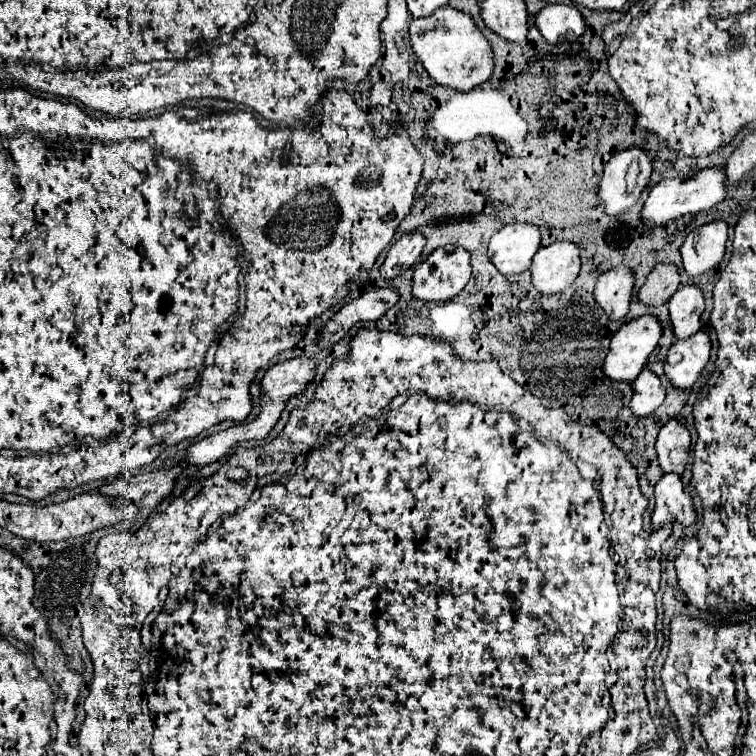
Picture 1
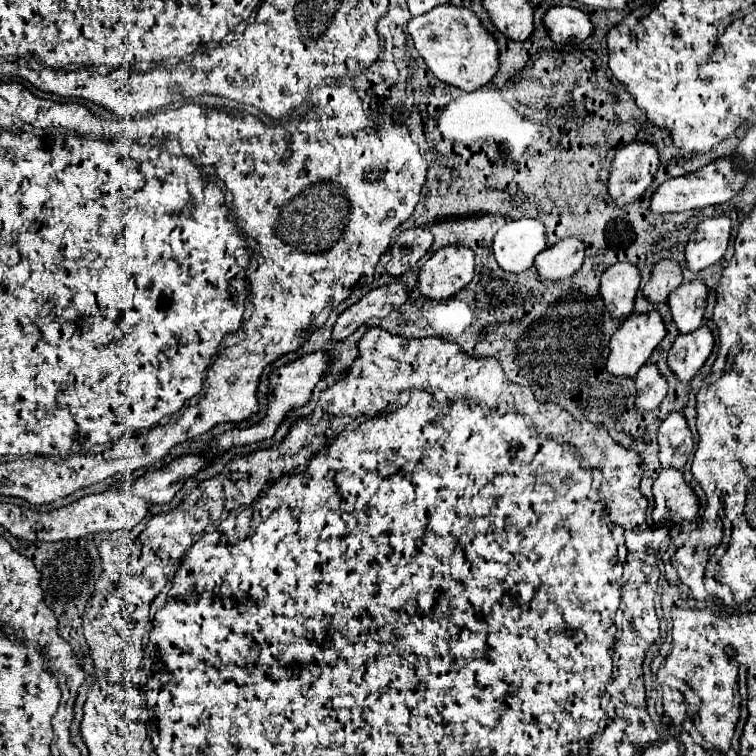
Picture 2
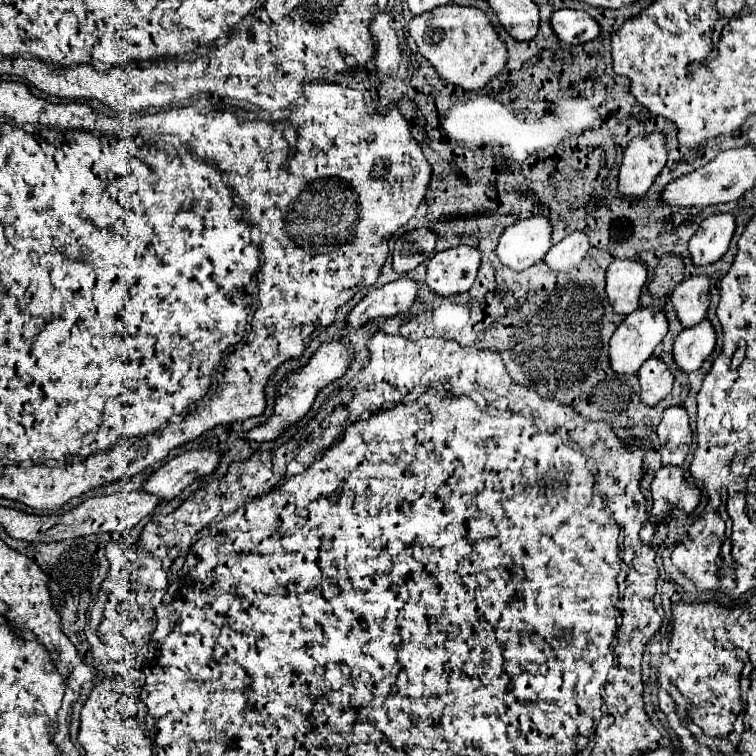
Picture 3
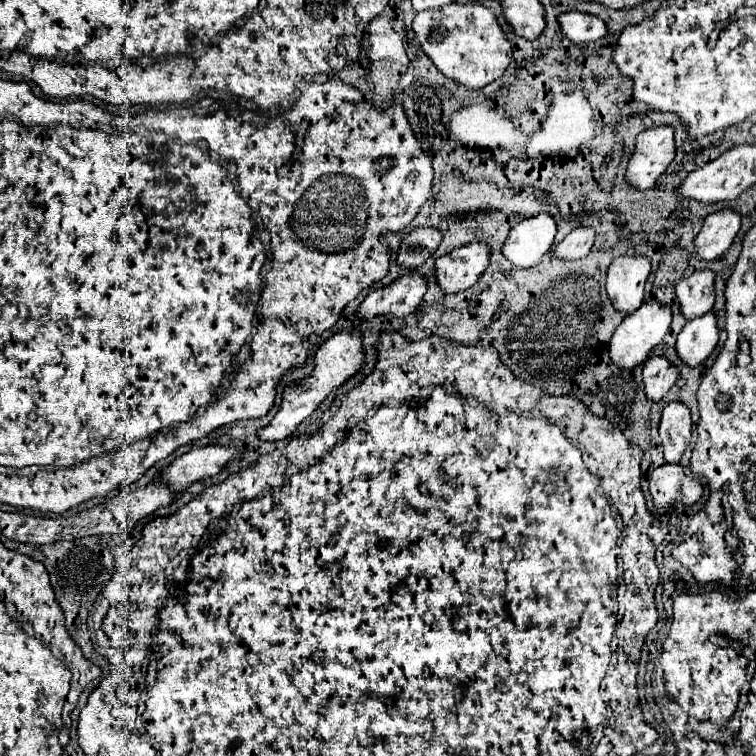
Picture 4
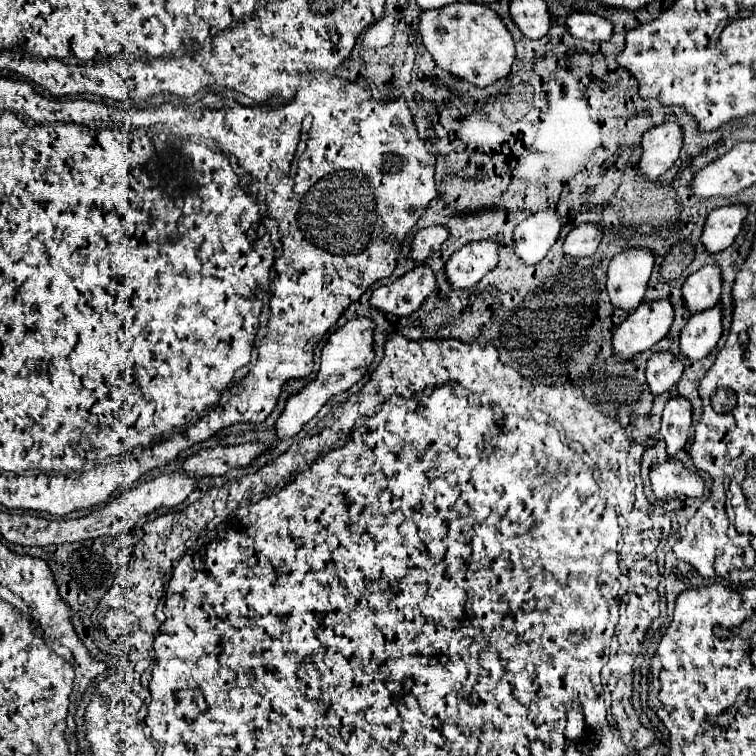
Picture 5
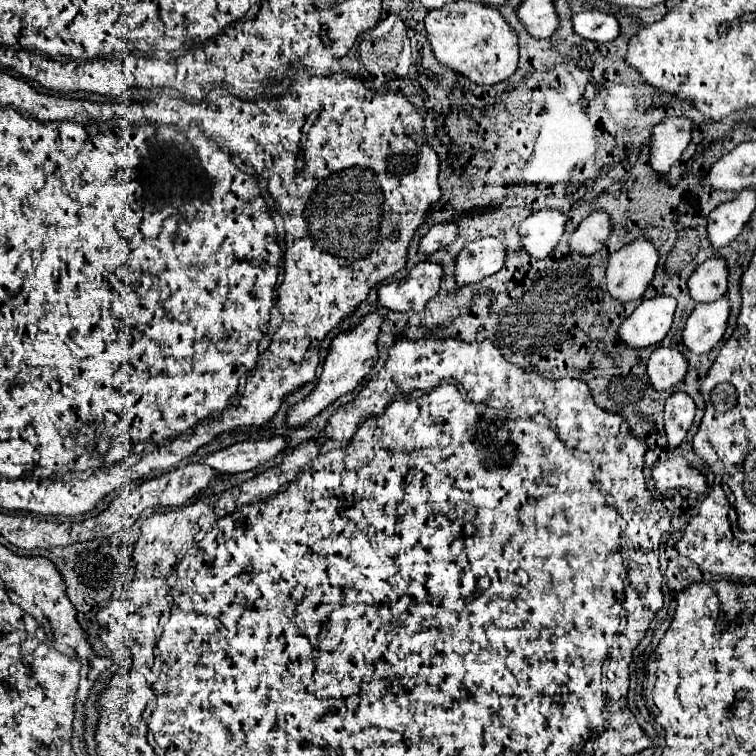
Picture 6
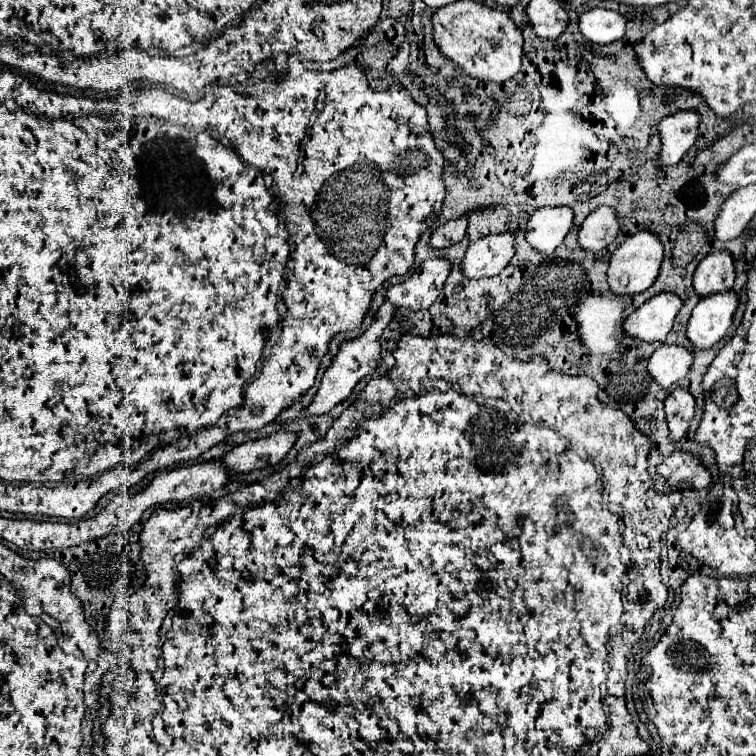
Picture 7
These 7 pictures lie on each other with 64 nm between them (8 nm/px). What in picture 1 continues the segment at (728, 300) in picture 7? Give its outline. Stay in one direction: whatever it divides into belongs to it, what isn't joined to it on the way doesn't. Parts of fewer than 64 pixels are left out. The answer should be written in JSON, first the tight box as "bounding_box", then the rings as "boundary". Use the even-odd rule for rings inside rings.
{"bounding_box":[664,330,712,390],"boundary":[[[704,330],[688,340],[676,340],[664,360],[666,378],[678,390],[688,390],[700,378],[700,372],[710,360],[712,342]]]}

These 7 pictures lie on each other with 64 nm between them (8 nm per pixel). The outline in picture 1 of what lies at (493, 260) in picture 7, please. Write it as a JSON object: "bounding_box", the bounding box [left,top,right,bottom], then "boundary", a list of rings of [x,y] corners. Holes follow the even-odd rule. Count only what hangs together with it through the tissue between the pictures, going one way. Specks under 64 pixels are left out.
{"bounding_box":[412,246,472,302],"boundary":[[[440,246],[436,248],[426,260],[418,262],[414,266],[414,276],[412,276],[412,296],[422,302],[448,302],[456,294],[462,292],[462,288],[468,284],[472,276],[470,270],[470,254],[462,246]]]}

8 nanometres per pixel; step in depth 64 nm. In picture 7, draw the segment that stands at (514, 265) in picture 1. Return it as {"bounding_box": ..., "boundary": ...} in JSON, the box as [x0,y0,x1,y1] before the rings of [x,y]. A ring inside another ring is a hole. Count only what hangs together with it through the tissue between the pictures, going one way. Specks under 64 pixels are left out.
{"bounding_box":[526,206,574,256],"boundary":[[[568,206],[536,210],[526,222],[528,244],[538,254],[550,256],[572,228],[572,218],[574,214]]]}

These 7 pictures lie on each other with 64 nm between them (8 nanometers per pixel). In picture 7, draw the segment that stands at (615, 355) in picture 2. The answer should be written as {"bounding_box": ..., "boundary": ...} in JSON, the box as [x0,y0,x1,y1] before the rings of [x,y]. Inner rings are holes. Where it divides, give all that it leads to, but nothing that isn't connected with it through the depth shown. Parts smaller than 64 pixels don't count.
{"bounding_box":[624,292,682,342],"boundary":[[[662,292],[646,300],[638,310],[634,310],[624,320],[624,332],[642,342],[664,342],[666,334],[672,330],[674,318],[682,302],[670,292]]]}

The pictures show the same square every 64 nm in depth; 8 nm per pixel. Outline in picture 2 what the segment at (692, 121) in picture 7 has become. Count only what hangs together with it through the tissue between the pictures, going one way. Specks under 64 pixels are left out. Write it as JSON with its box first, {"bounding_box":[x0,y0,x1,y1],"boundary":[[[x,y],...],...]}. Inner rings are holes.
{"bounding_box":[608,142,658,206],"boundary":[[[632,142],[618,150],[610,162],[608,194],[616,206],[624,206],[642,198],[658,170],[658,152],[644,142]]]}

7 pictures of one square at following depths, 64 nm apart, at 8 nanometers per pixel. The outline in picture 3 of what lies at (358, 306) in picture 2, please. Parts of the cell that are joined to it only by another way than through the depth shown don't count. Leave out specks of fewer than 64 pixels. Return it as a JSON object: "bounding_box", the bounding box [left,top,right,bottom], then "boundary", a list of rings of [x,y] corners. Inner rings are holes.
{"bounding_box":[346,276,416,332],"boundary":[[[402,276],[396,282],[390,282],[382,288],[376,288],[368,292],[368,296],[364,296],[352,308],[348,316],[352,322],[346,322],[346,330],[354,332],[368,320],[400,314],[412,306],[414,298],[416,298],[416,282],[408,276]]]}

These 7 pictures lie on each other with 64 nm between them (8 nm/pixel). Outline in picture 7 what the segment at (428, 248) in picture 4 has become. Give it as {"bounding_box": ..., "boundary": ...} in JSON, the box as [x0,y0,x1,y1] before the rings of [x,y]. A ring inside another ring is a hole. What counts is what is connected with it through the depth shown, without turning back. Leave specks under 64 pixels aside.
{"bounding_box":[430,218,466,248],"boundary":[[[458,218],[458,220],[450,220],[446,224],[440,224],[432,234],[430,234],[430,248],[448,248],[456,242],[460,242],[460,238],[464,238],[464,230],[466,230],[466,218]]]}

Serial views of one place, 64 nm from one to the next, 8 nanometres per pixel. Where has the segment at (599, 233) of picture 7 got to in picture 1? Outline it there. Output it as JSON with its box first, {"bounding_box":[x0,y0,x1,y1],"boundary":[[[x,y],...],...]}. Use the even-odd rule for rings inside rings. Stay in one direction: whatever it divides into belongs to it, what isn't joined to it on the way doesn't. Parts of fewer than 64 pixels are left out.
{"bounding_box":[532,242,580,294],"boundary":[[[554,242],[540,248],[532,260],[532,286],[544,294],[560,294],[578,278],[580,250],[572,242]]]}

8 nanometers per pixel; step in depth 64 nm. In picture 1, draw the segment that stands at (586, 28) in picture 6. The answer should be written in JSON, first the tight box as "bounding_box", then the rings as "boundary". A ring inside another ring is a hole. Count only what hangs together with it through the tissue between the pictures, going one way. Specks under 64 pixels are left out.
{"bounding_box":[530,6,584,42],"boundary":[[[544,6],[540,12],[530,16],[546,42],[574,42],[584,34],[584,20],[574,6]]]}

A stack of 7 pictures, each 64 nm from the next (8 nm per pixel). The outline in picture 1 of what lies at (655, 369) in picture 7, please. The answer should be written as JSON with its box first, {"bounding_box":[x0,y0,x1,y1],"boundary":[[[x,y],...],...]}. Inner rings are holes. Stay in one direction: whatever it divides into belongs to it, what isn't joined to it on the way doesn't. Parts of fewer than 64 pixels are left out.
{"bounding_box":[630,368,666,418],"boundary":[[[644,368],[640,372],[640,378],[636,378],[632,388],[634,388],[634,396],[630,400],[630,410],[636,418],[650,416],[664,402],[666,392],[664,392],[658,376],[654,372],[650,372],[648,368]]]}

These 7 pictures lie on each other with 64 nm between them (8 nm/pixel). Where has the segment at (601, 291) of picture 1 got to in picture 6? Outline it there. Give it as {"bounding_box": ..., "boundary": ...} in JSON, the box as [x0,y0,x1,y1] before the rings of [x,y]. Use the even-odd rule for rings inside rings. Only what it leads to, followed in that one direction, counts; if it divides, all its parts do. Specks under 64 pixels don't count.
{"bounding_box":[606,238,658,304],"boundary":[[[646,238],[622,246],[610,256],[606,270],[610,296],[622,304],[642,300],[644,290],[654,278],[656,264],[658,250]]]}

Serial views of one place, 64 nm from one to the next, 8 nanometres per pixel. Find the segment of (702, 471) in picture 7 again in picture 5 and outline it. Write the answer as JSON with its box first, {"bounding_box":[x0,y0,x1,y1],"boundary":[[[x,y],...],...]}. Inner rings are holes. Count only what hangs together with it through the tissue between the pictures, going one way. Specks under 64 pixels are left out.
{"bounding_box":[650,460,704,498],"boundary":[[[668,460],[650,472],[654,496],[664,498],[700,498],[704,492],[704,480],[698,474],[688,472],[682,462]]]}

